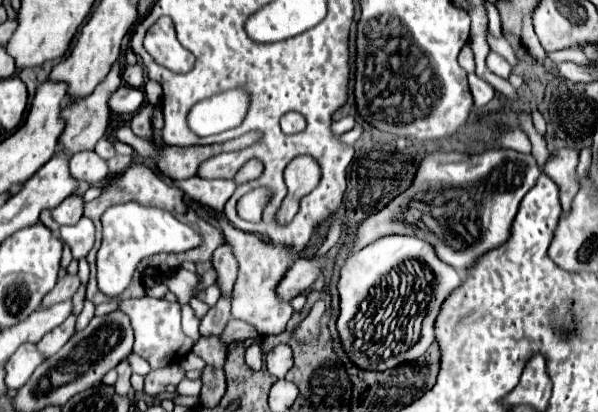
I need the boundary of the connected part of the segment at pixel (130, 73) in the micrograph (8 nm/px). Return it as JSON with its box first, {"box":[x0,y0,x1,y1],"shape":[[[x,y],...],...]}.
{"box":[122,65,144,87],"shape":[[[124,65],[122,67],[122,79],[132,85],[132,87],[142,87],[144,85],[144,69],[136,65]]]}

